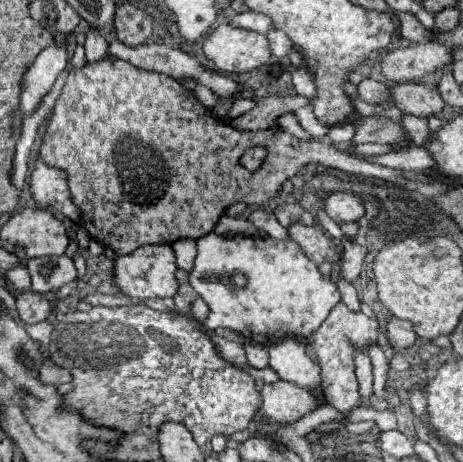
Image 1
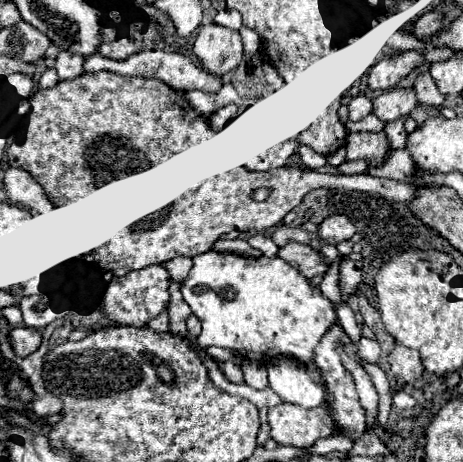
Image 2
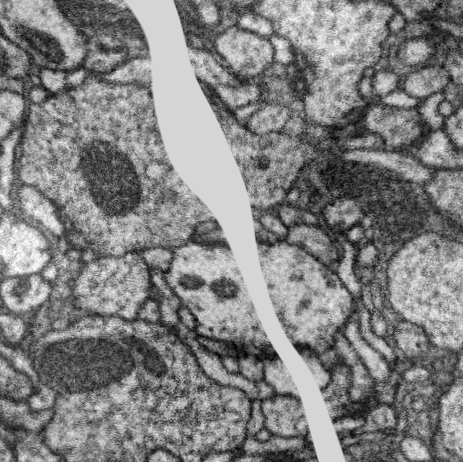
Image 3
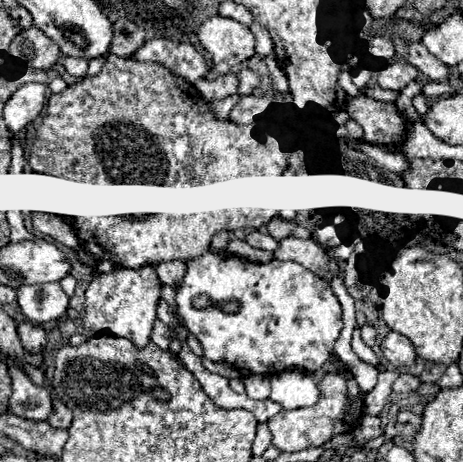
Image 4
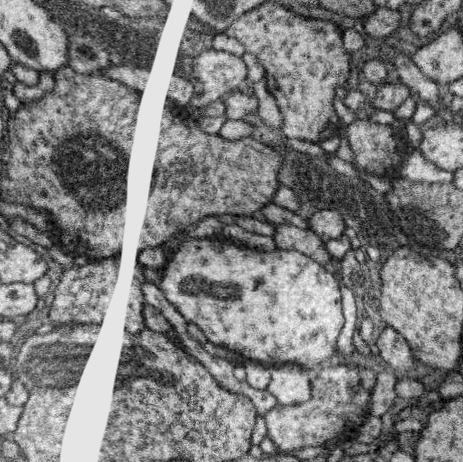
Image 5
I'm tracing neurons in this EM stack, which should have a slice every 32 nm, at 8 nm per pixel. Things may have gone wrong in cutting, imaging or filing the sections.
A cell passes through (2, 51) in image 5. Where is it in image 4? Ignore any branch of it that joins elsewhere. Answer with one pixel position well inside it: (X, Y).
(32, 50)

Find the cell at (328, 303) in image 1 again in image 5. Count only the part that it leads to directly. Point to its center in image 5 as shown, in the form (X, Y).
(273, 306)

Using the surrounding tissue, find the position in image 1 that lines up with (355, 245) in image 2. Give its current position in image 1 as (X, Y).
(362, 228)

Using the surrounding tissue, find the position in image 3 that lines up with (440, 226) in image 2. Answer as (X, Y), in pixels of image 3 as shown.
(457, 209)

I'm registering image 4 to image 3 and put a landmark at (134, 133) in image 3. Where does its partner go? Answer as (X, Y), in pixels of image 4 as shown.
(158, 113)

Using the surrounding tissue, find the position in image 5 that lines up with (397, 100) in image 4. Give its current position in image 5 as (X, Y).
(388, 124)

